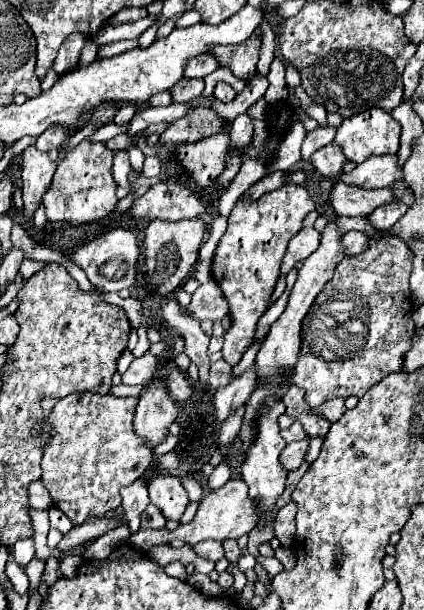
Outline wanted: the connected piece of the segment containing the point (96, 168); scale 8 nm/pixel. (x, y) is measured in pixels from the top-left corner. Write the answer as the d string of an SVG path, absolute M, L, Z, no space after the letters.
M89 137L75 145L63 161L59 161L53 175L51 189L43 195L43 205L49 221L65 221L71 225L91 223L107 217L117 207L115 181L111 175L113 151L107 149L105 141L91 141Z

